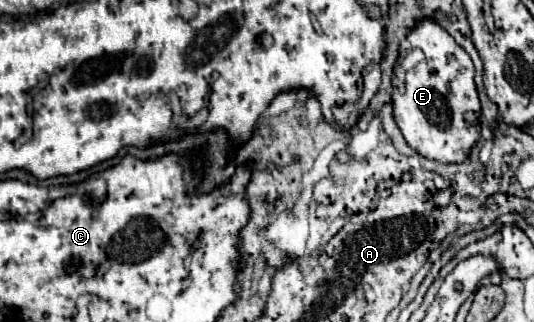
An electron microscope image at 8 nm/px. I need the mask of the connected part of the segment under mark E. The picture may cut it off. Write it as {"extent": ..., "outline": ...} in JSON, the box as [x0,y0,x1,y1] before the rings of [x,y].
{"extent":[394,18,482,164],"outline":[[[422,18],[416,28],[410,30],[406,40],[402,40],[400,52],[410,52],[414,48],[424,52],[424,60],[408,70],[404,78],[394,78],[394,116],[398,128],[402,130],[408,146],[420,156],[442,164],[460,164],[470,156],[474,144],[480,140],[482,106],[474,84],[474,64],[470,56],[454,42],[454,38],[442,26],[438,26],[438,22],[430,22],[430,18]]]}

